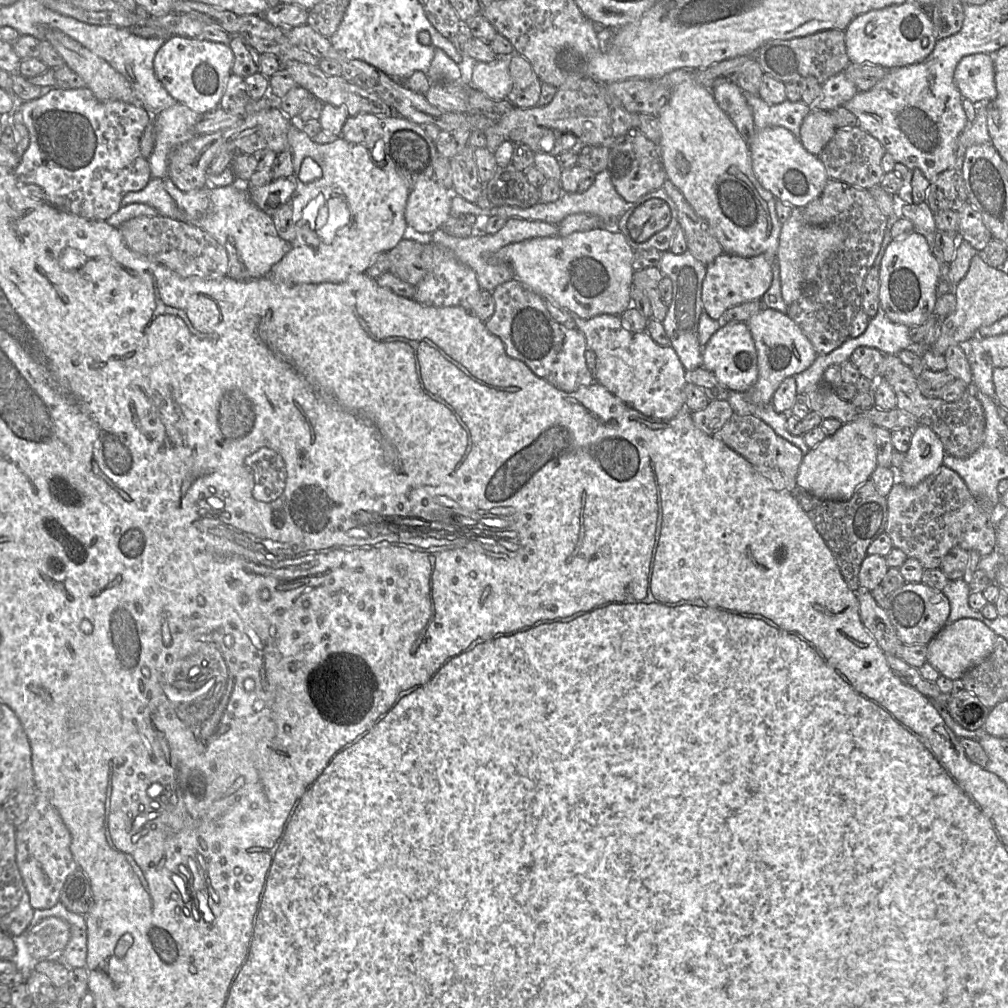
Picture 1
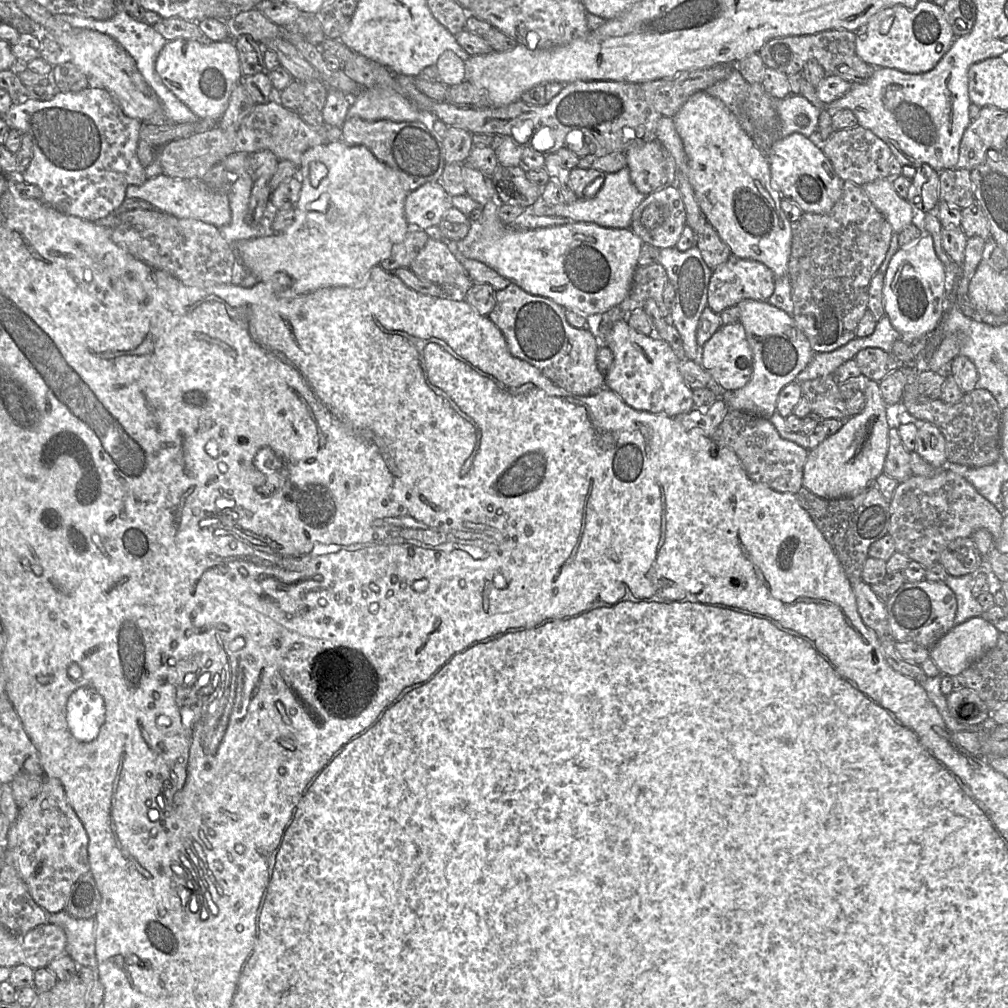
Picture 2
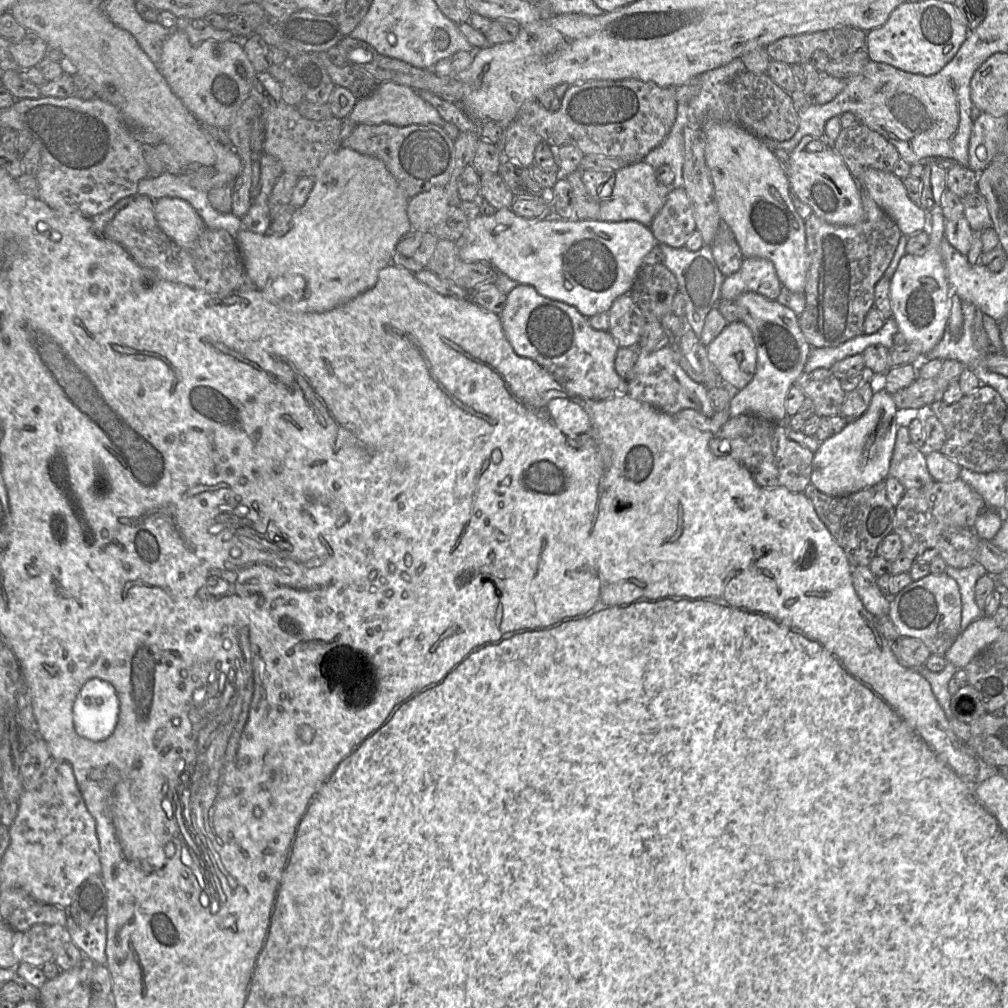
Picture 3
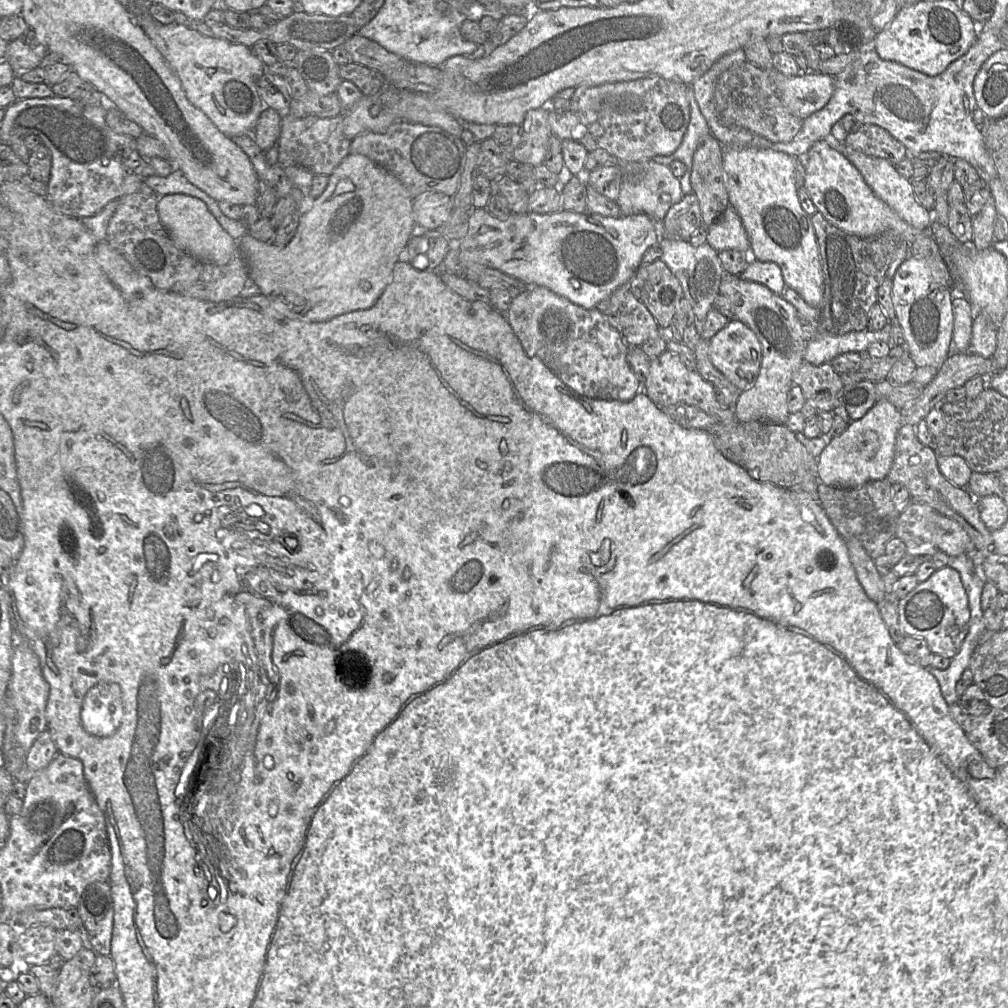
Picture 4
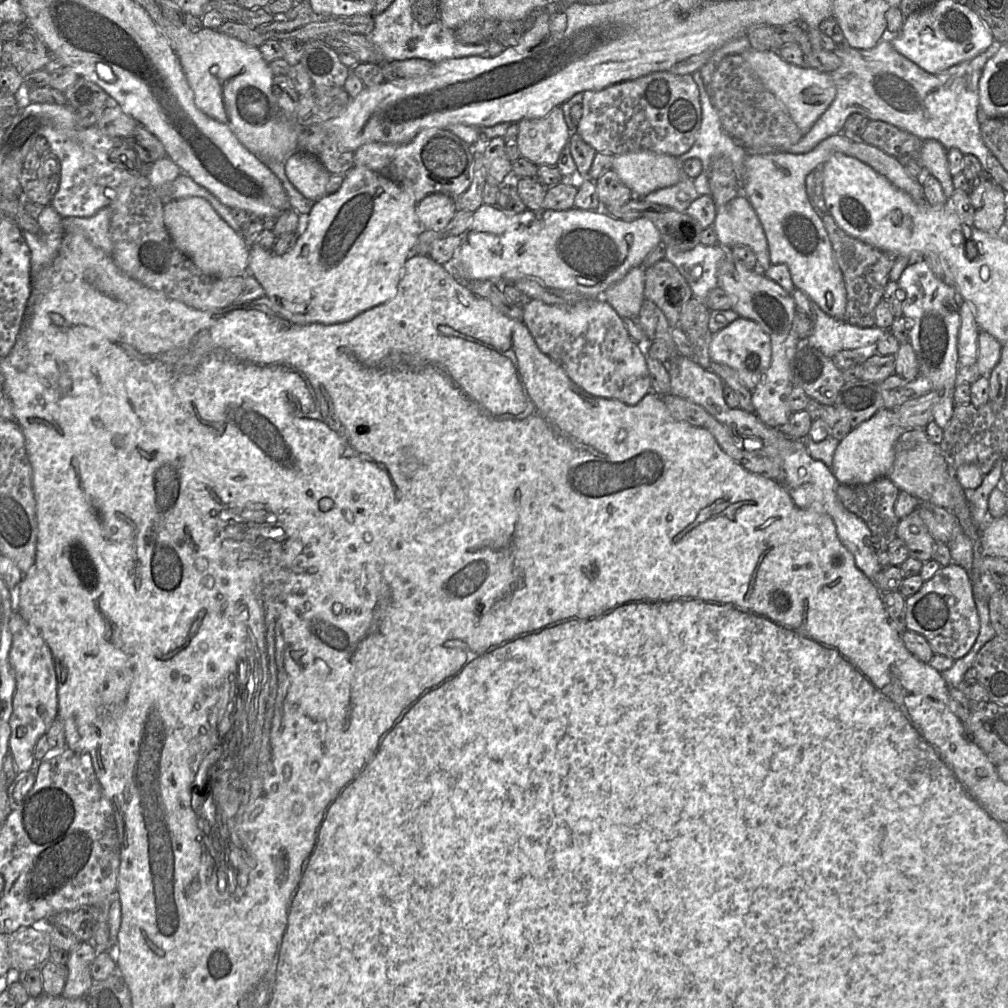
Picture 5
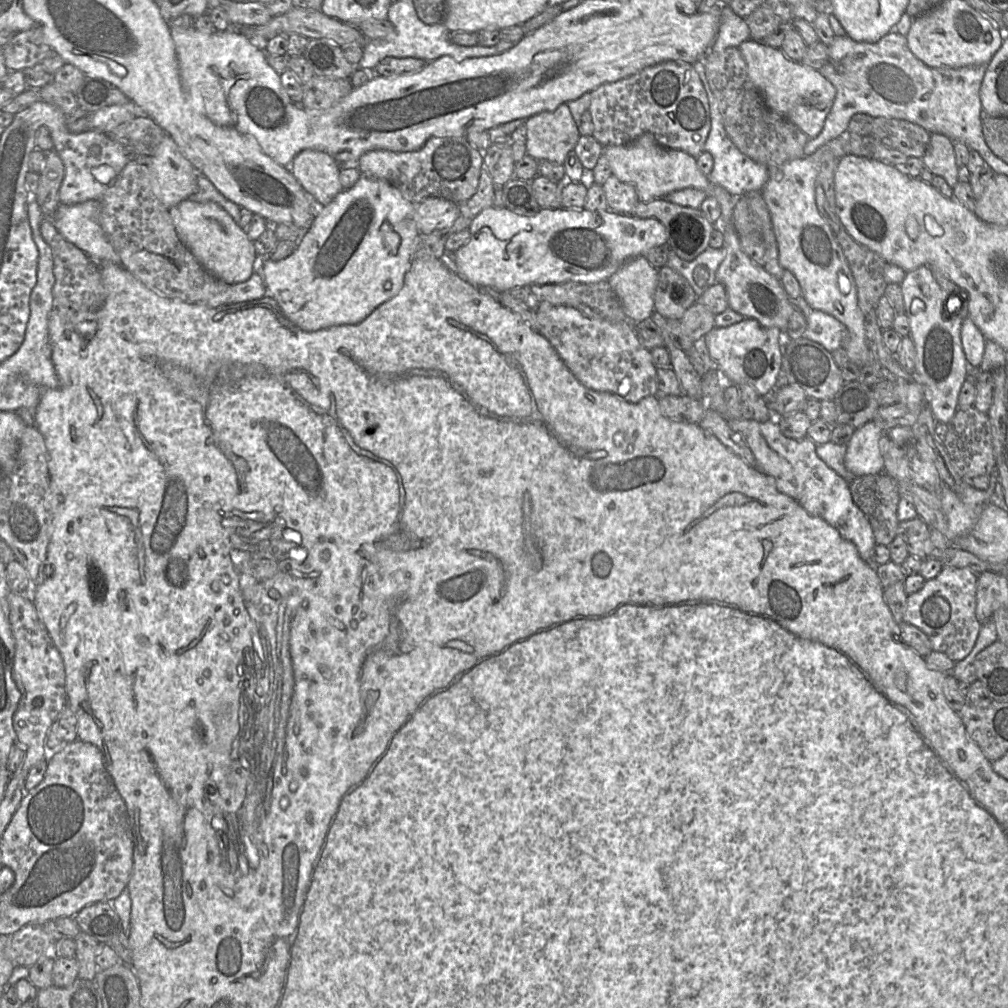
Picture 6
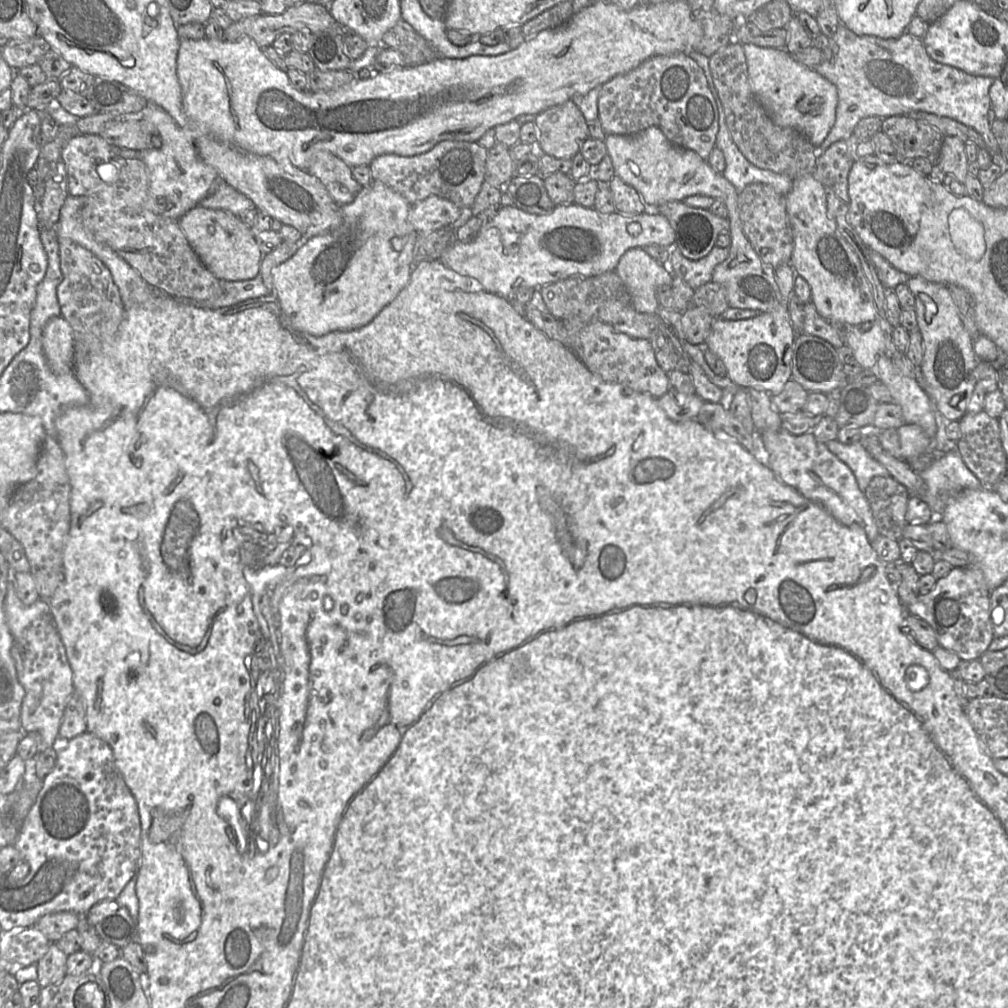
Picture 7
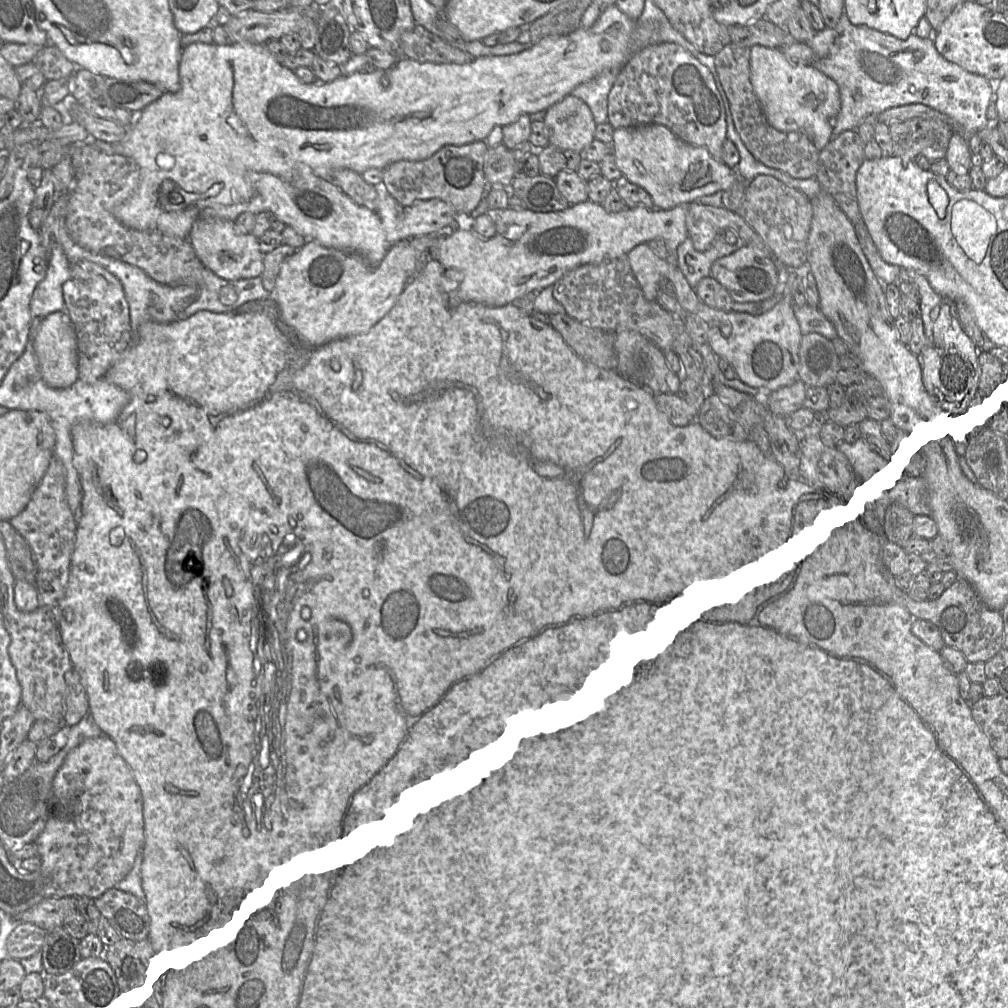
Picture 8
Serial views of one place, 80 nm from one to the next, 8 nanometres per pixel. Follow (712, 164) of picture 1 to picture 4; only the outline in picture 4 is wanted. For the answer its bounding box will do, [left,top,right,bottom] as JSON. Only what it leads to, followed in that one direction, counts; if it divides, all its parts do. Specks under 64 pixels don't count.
[723,148,823,310]

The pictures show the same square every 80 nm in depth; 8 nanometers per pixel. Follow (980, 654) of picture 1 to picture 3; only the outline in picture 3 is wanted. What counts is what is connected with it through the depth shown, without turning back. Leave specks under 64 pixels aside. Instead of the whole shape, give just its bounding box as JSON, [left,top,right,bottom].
[944,616,1002,669]

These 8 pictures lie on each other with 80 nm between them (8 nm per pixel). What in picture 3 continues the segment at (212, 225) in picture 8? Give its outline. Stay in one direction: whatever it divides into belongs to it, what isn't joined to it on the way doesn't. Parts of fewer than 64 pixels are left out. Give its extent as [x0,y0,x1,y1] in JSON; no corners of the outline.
[154,197,206,247]

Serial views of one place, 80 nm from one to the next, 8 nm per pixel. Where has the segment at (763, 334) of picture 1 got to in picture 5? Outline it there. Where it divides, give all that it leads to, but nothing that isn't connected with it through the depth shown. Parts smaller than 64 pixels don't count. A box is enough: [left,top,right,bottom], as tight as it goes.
[718,248,799,428]

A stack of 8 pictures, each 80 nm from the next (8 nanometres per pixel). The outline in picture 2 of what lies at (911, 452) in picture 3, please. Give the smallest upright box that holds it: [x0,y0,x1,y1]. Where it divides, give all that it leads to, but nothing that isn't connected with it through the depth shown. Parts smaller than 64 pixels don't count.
[883,428,914,483]

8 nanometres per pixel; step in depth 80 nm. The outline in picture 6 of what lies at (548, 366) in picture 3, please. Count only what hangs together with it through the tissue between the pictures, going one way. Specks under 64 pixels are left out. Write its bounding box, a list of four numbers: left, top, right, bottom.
[535,302,661,403]

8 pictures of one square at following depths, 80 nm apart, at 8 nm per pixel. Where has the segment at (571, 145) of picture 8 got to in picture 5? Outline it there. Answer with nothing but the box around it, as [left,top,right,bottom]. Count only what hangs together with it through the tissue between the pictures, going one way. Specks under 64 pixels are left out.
[516,107,572,166]

